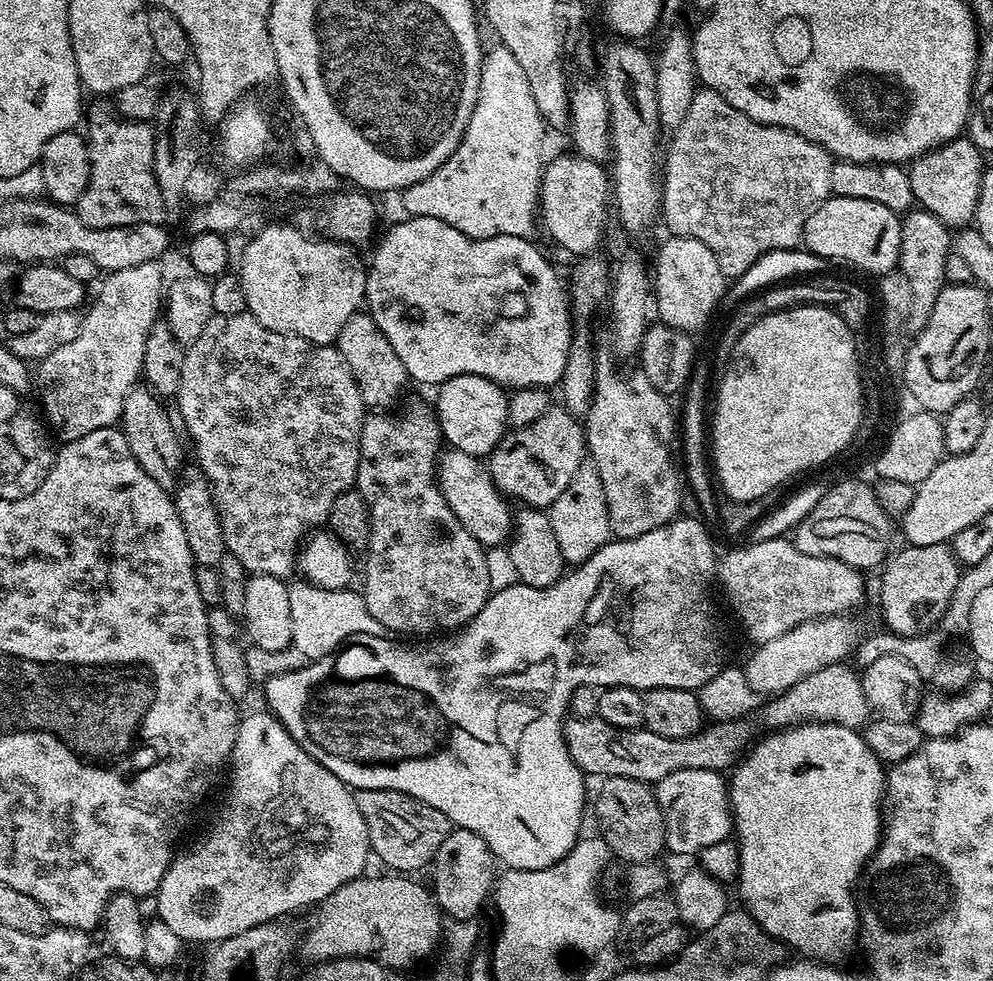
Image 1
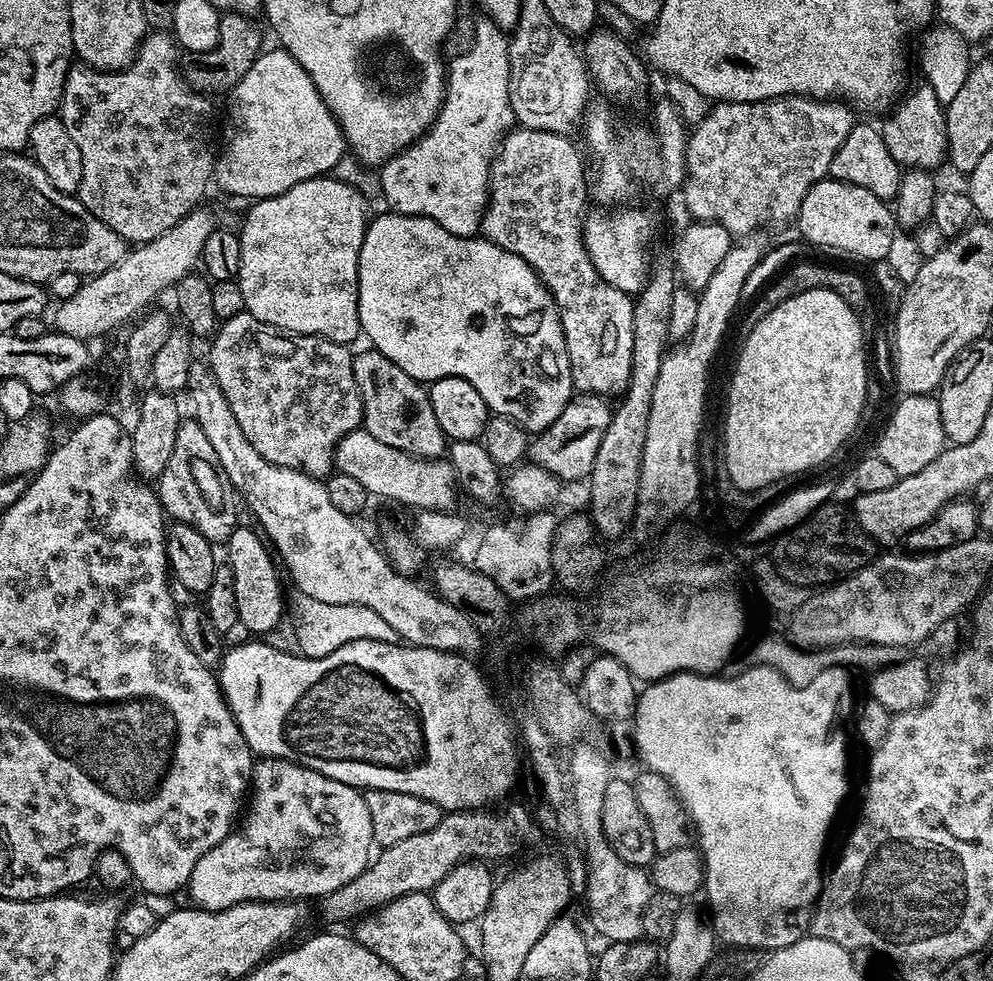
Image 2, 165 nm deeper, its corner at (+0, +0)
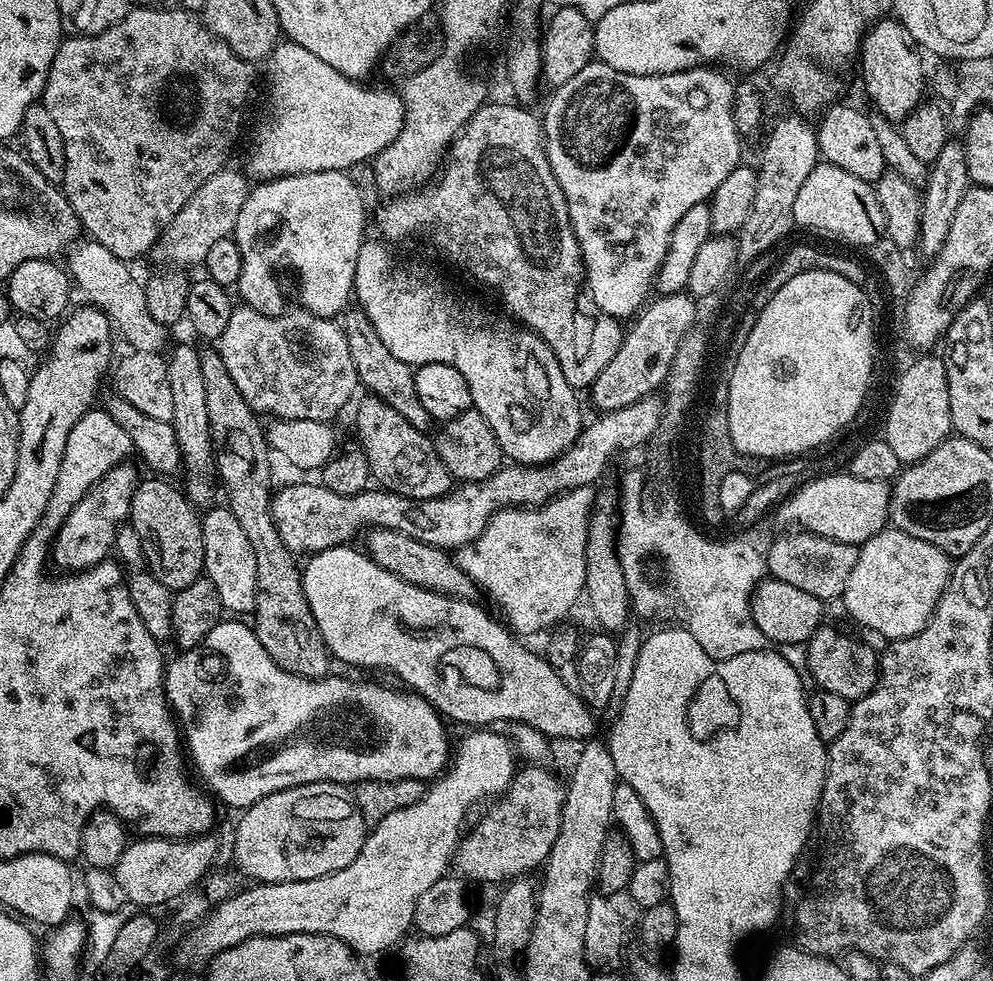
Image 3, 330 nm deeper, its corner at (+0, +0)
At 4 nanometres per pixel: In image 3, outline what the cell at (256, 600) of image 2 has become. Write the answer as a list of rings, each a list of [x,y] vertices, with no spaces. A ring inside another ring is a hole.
[[[212,506],[202,516],[202,546],[204,547],[204,572],[218,590],[221,607],[229,607],[241,614],[256,611],[258,590],[258,566],[254,566],[254,550],[242,531],[238,518],[226,506]]]

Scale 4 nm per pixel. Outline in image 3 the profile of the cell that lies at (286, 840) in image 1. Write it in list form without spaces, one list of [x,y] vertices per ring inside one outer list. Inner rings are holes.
[[[329,780],[278,790],[243,809],[241,816],[236,828],[236,864],[261,884],[334,874],[358,858],[366,835],[353,793]]]

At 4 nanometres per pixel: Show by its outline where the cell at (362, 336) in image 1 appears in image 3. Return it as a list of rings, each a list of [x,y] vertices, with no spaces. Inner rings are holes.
[[[371,394],[364,397],[365,400],[356,408],[356,436],[360,439],[357,440],[358,446],[368,459],[373,481],[385,492],[415,500],[429,500],[451,492],[454,481],[442,458],[438,458],[435,443],[425,433],[410,426],[386,402]]]

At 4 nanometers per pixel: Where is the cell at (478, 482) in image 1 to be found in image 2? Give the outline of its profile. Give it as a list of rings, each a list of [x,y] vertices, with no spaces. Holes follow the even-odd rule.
[[[363,426],[337,442],[334,468],[341,476],[355,478],[368,491],[369,497],[397,500],[411,510],[447,512],[455,505],[452,503],[458,495],[455,472],[447,459],[428,460],[425,456],[411,456],[409,452],[386,446],[386,442],[378,442],[378,438],[374,438],[374,434],[370,434]]]

